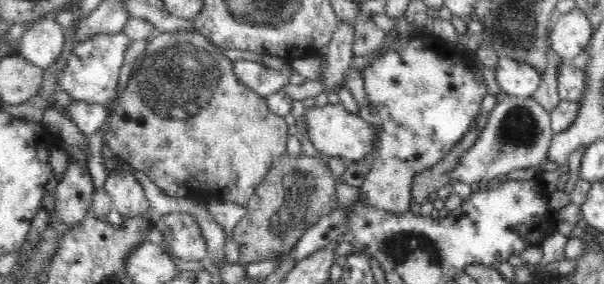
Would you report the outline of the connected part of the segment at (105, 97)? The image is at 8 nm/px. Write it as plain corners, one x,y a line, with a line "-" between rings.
123,31
117,33
101,33
89,40
75,45
68,57
66,67
58,80
58,90
69,93
75,101
89,104
107,104
116,95
119,85
119,71
125,61
125,49
132,40

